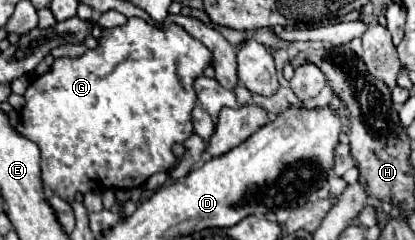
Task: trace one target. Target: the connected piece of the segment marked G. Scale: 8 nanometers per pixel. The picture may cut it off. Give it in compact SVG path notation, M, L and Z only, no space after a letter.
M130 18L126 26L106 28L102 40L94 50L80 58L58 58L54 66L34 78L24 94L26 106L22 108L16 130L38 144L42 152L42 180L44 186L72 202L78 192L102 192L110 188L132 190L156 172L168 172L178 158L172 146L192 134L192 108L196 106L194 80L200 78L206 66L212 64L212 50L200 40L192 38L176 24L160 28L140 18Z

